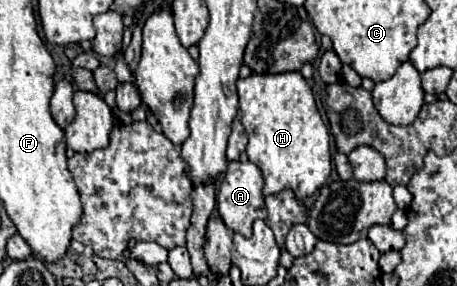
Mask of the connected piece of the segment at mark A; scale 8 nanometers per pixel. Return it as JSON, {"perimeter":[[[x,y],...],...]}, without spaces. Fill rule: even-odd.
{"perimeter":[[[230,162],[228,164],[228,170],[220,182],[220,188],[218,188],[218,194],[216,194],[216,206],[218,206],[218,212],[224,220],[224,224],[232,230],[232,232],[238,232],[246,238],[250,238],[252,234],[252,222],[256,218],[266,218],[266,206],[264,206],[264,196],[262,196],[262,186],[264,186],[264,180],[262,180],[262,174],[260,174],[260,168],[252,162]]]}

